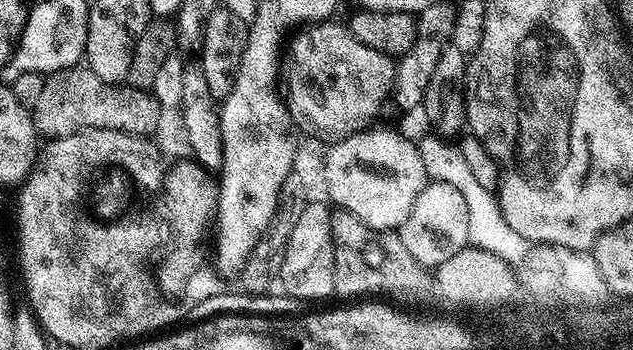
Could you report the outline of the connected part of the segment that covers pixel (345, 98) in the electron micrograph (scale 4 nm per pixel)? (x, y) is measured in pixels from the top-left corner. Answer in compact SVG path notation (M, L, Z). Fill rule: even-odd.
M325 20L309 25L307 28L301 29L300 34L296 39L289 41L286 46L286 57L282 62L282 97L285 102L288 103L288 115L292 118L293 127L298 128L304 134L309 134L312 138L321 138L324 144L331 144L334 142L341 142L344 138L348 138L351 134L361 133L369 125L368 121L379 112L384 106L384 101L389 101L390 95L394 90L394 83L396 80L396 62L391 57L382 52L378 52L374 48L370 48L366 44L362 44L354 37L353 34L349 34L347 29L343 25L335 26L335 21Z

